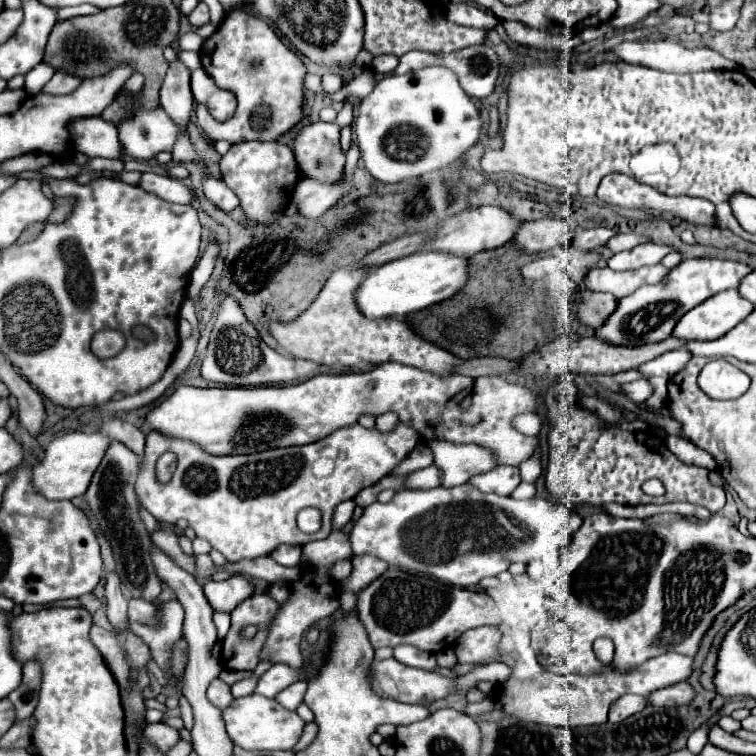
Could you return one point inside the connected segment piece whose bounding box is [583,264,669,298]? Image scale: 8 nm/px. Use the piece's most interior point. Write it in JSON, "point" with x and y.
{"point":[621,284]}

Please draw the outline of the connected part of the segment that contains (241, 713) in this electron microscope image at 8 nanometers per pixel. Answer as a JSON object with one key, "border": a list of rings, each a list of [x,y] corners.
{"border":[[[259,694],[235,698],[223,710],[223,720],[229,740],[243,750],[291,750],[297,744],[305,726],[297,712],[291,712],[283,708],[277,700],[269,700]]]}

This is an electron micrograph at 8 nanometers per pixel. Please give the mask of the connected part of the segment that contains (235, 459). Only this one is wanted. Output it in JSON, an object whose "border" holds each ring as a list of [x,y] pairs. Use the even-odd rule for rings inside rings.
{"border":[[[359,424],[349,428],[341,428],[329,434],[325,440],[305,444],[305,446],[289,446],[289,448],[273,448],[265,452],[245,454],[245,456],[211,456],[199,444],[191,440],[177,440],[165,436],[161,432],[151,430],[147,434],[145,454],[141,460],[141,472],[135,484],[135,492],[143,504],[143,508],[153,514],[157,522],[175,524],[179,518],[185,518],[189,526],[195,530],[199,538],[205,538],[215,550],[219,550],[229,562],[237,562],[241,558],[259,558],[269,556],[281,544],[307,544],[311,540],[323,540],[331,532],[333,510],[343,500],[353,500],[363,488],[377,484],[383,476],[387,476],[409,452],[417,446],[421,436],[413,428],[405,428],[405,424],[397,424],[397,428],[389,434],[379,432],[377,428],[367,430]],[[175,452],[177,454],[177,470],[169,484],[159,484],[155,478],[155,462],[161,454]],[[303,508],[319,508],[323,512],[323,526],[315,534],[303,534],[297,528],[295,516]]]}

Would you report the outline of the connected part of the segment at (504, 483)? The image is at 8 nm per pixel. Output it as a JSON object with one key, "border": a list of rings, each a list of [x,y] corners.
{"border":[[[497,466],[489,472],[469,478],[469,484],[473,484],[477,490],[503,496],[510,495],[519,482],[521,482],[521,476],[519,476],[519,468],[515,466]]]}

